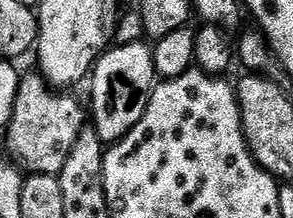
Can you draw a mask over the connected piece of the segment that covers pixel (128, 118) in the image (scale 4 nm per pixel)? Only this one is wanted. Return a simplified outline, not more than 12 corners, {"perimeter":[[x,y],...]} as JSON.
{"perimeter":[[152,45],[109,48],[90,74],[91,128],[124,140],[158,81]]}

